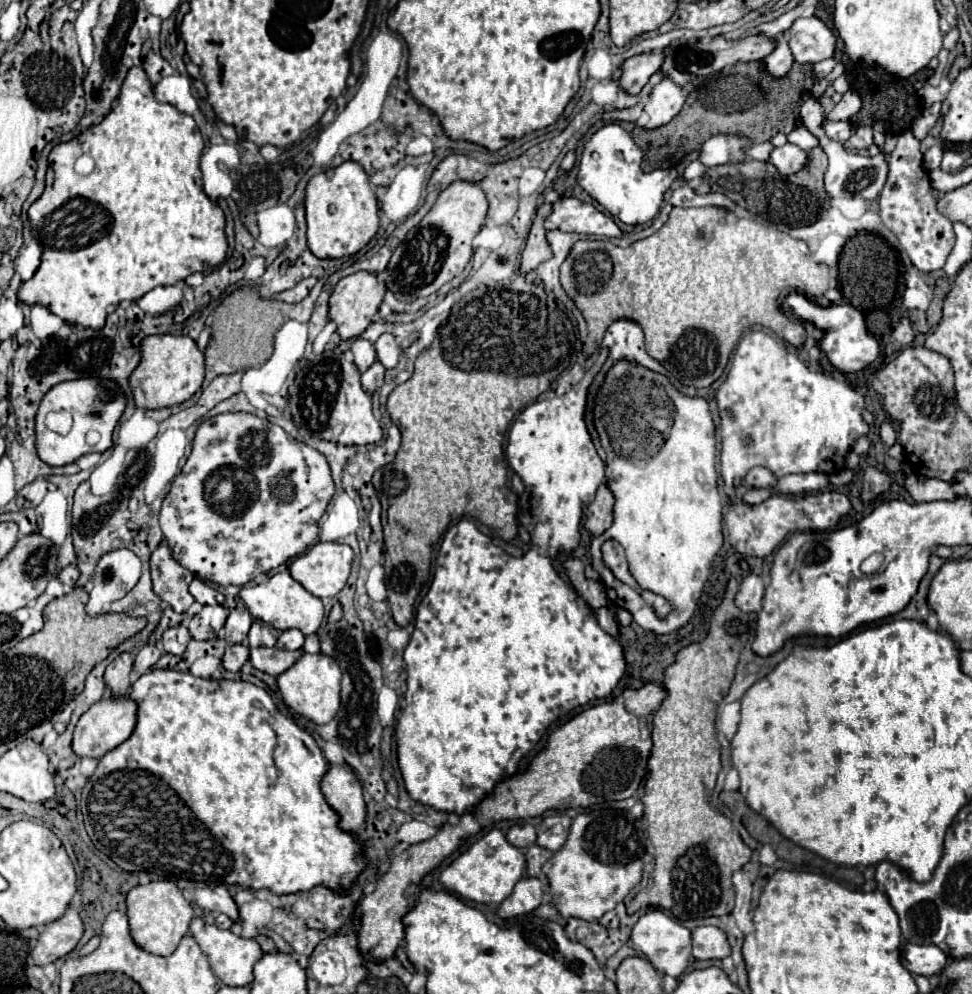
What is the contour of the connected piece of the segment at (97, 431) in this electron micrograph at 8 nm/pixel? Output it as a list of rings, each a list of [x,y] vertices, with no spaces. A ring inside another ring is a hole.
[[[79,378],[69,380],[63,384],[57,384],[51,388],[37,412],[37,454],[43,462],[49,466],[65,466],[71,462],[77,462],[83,454],[89,452],[105,452],[113,446],[113,430],[119,424],[119,418],[125,410],[127,398],[123,392],[119,392],[119,386],[113,380],[101,380],[101,378]],[[53,410],[69,410],[73,414],[73,428],[67,436],[61,436],[45,426],[47,412]]]

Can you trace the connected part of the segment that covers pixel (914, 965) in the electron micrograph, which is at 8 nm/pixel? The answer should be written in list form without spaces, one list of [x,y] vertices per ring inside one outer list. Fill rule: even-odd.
[[[907,944],[903,948],[903,966],[913,974],[921,974],[927,978],[939,976],[947,966],[947,962],[949,962],[947,954],[935,944],[929,946]]]

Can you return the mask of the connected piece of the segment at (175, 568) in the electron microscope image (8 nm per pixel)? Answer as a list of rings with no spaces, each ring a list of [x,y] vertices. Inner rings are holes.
[[[159,544],[151,552],[151,580],[153,592],[167,602],[175,612],[187,612],[195,598],[189,594],[187,586],[195,576],[177,564],[171,556],[167,544]]]

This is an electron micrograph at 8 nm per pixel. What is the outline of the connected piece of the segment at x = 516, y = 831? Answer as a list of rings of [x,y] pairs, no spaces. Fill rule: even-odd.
[[[515,824],[509,828],[505,838],[515,848],[529,848],[537,840],[537,830],[531,824]]]

